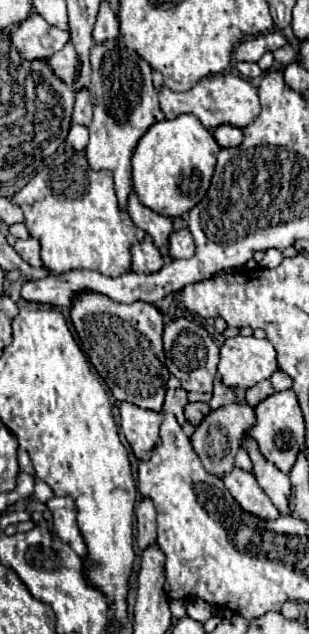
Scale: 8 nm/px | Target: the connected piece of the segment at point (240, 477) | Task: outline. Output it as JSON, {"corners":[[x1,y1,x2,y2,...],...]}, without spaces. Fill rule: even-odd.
{"corners":[[234,467,228,475,224,475,222,481,230,491,230,495,248,513,254,513,256,517,266,517,266,519,274,519,280,515,274,503,270,501,270,497,266,497,266,493,260,489,258,481,254,481,254,475,250,471]]}

